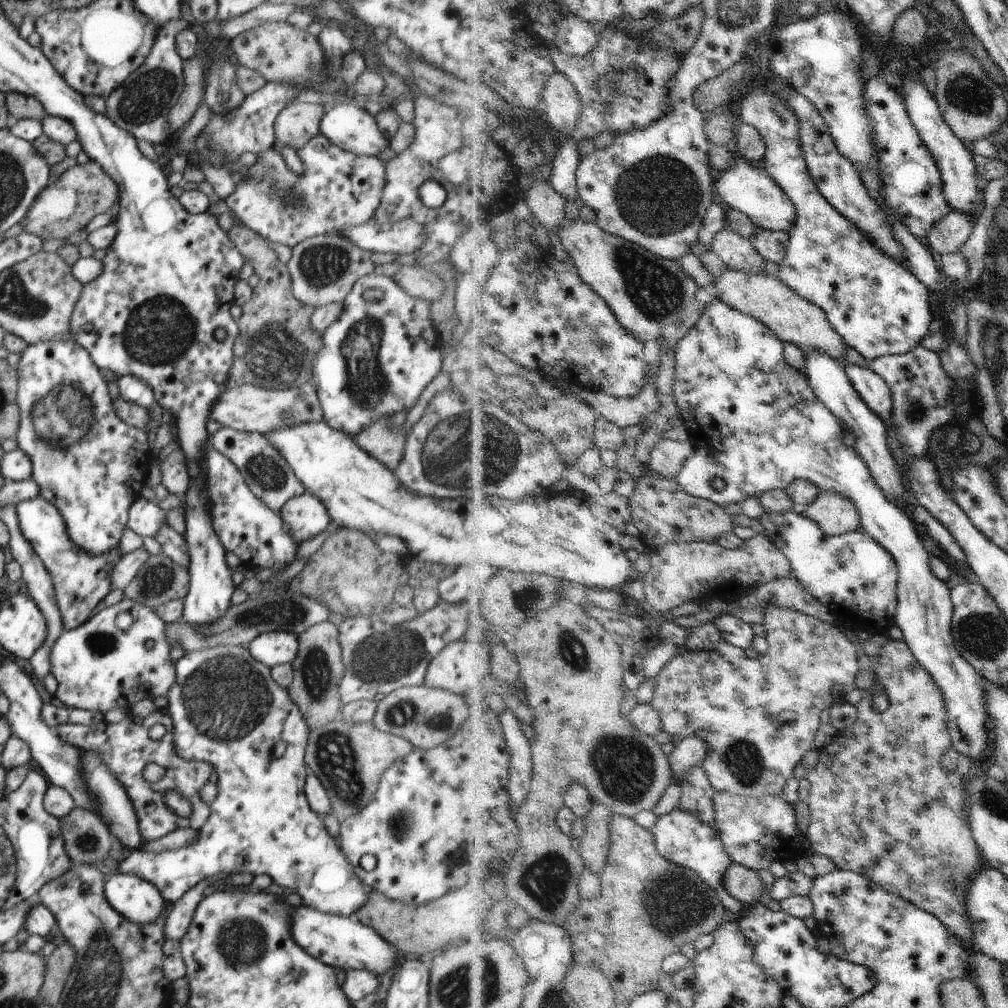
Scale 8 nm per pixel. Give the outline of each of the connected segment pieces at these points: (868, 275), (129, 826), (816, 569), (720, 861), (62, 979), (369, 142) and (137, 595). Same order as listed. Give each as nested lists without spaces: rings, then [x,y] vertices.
[[[757,89],[743,100],[742,108],[740,121],[756,126],[768,144],[763,167],[789,194],[799,213],[797,224],[790,232],[789,256],[781,265],[779,280],[793,287],[807,300],[818,304],[818,307],[824,308],[829,314],[830,323],[845,337],[846,343],[857,349],[866,360],[914,351],[929,333],[933,320],[929,288],[906,264],[886,253],[858,224],[840,213],[824,196],[812,177],[805,156],[801,142],[801,121],[781,97],[776,97],[769,89]]]
[[[83,752],[83,764],[81,773],[87,783],[91,795],[99,801],[99,814],[102,822],[108,826],[112,838],[121,842],[123,848],[127,846],[131,850],[139,850],[141,844],[146,841],[141,838],[138,827],[138,820],[134,813],[132,802],[127,798],[125,789],[118,783],[118,780],[109,772],[109,769],[102,764],[97,755],[92,752]]]
[[[803,508],[787,514],[766,512],[761,523],[769,538],[792,561],[793,572],[808,593],[818,598],[843,627],[883,635],[897,625],[901,581],[897,558],[868,532],[861,529],[828,537],[816,521],[805,516]]]
[[[676,808],[670,814],[660,817],[654,834],[658,851],[662,856],[673,863],[696,870],[705,878],[707,884],[718,892],[719,898],[727,907],[730,919],[741,919],[750,910],[749,906],[734,899],[726,891],[725,875],[733,866],[734,860],[725,848],[725,842],[717,826],[714,827],[702,821],[697,813],[683,812],[681,808]]]
[[[68,942],[57,946],[56,950],[45,960],[45,976],[41,989],[43,1004],[56,1006],[60,1001],[62,990],[68,981],[75,964],[75,951]]]
[[[356,102],[340,103],[328,110],[321,119],[319,133],[326,136],[331,144],[359,156],[376,157],[389,144],[389,140],[380,133],[374,117],[364,107],[359,108]]]
[[[163,553],[150,556],[126,586],[124,599],[157,610],[166,602],[183,600],[189,592],[189,572]]]

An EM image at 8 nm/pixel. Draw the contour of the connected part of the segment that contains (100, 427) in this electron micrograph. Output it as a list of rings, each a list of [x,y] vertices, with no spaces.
[[[72,339],[40,340],[28,345],[20,356],[15,397],[19,428],[14,438],[31,461],[30,480],[38,486],[39,496],[58,510],[69,540],[80,551],[93,556],[110,553],[119,546],[127,528],[129,509],[146,486],[152,464],[148,434],[118,418],[108,385],[90,354]]]

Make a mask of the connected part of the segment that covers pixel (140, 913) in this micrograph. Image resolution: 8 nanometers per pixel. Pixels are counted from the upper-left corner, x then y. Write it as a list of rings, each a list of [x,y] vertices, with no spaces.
[[[109,873],[104,891],[114,911],[135,924],[152,923],[166,909],[156,886],[132,874]]]

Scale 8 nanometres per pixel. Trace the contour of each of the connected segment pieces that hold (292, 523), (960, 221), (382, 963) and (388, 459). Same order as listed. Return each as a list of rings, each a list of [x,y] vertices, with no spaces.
[[[307,491],[302,496],[293,497],[279,514],[289,534],[300,542],[323,532],[331,520],[324,504]]]
[[[952,211],[928,235],[928,248],[941,256],[958,253],[968,243],[975,227],[975,220],[972,217],[967,217],[959,211]]]
[[[298,906],[294,908],[289,924],[292,939],[296,944],[310,956],[332,968],[365,969],[378,976],[381,982],[386,982],[392,973],[392,966],[397,966],[394,963],[396,956],[392,952],[392,946],[354,916],[344,917]]]
[[[384,415],[377,419],[373,425],[365,427],[354,436],[354,440],[369,456],[394,471],[404,455],[405,436],[403,425],[400,428],[388,428],[391,418],[392,416]]]

